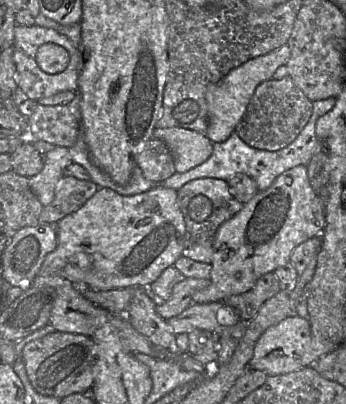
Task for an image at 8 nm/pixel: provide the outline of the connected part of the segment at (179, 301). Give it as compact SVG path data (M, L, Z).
M186 278L181 280L174 285L168 300L157 301L157 314L164 320L179 315L193 303L193 294L208 287L209 284L209 279Z

